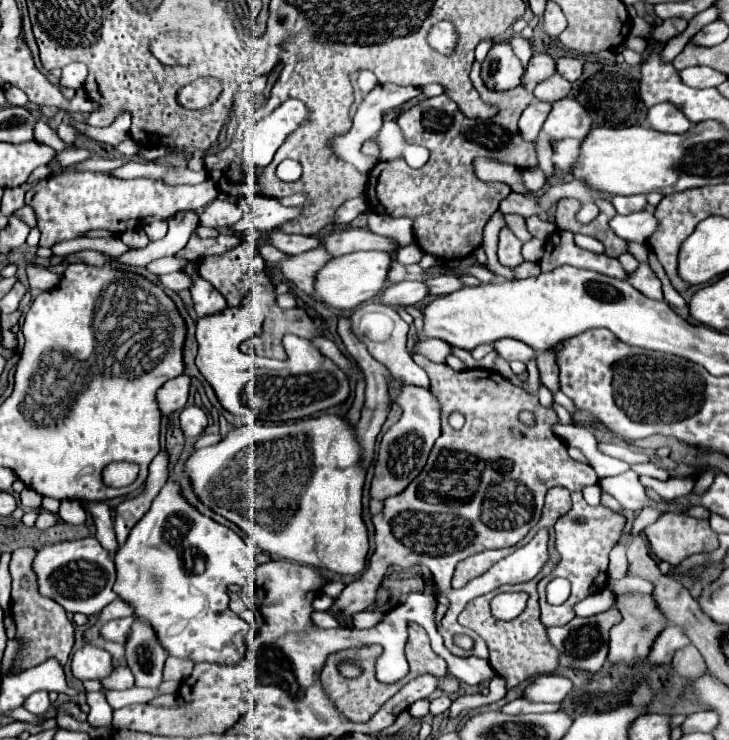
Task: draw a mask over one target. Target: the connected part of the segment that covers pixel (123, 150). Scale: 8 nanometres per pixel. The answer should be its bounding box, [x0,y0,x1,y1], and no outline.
[115,139,139,157]

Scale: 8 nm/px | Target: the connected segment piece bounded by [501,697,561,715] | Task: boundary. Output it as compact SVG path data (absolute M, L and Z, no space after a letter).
M519 697L511 703L507 703L501 711L507 715L519 715L519 713L545 713L545 711L559 711L559 703L531 703L525 697Z

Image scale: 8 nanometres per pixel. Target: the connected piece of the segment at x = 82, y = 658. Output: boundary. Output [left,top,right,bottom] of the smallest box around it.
[71,643,113,681]

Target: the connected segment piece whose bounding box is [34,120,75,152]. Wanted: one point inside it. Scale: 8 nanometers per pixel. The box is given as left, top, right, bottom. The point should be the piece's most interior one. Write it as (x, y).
(43, 133)

